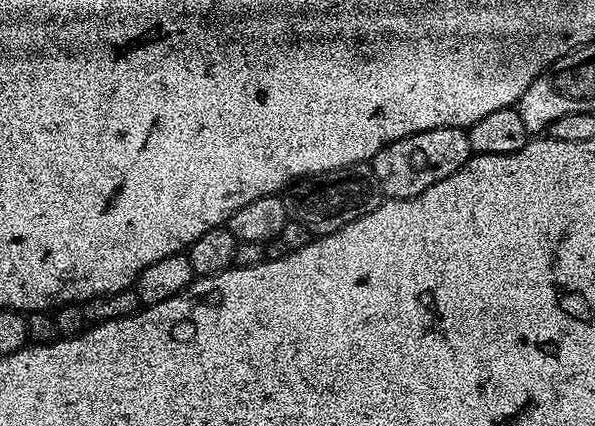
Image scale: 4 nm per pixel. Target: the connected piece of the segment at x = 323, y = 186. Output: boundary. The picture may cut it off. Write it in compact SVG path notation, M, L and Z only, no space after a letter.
M369 165L344 167L296 180L289 184L283 198L290 220L307 225L314 237L330 235L343 229L343 225L351 225L351 221L359 221L359 217L367 217L383 202L381 186Z

